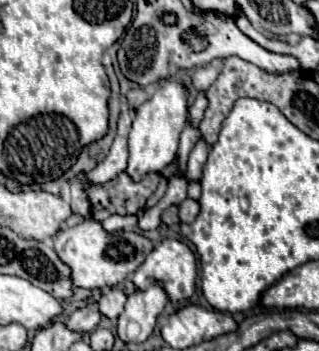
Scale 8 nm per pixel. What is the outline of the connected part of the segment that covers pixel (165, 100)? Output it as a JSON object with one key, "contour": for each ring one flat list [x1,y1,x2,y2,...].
{"contour":[[171,78,159,80,159,90,137,108,137,116,133,120,133,130,129,134,129,166,127,174,139,180,147,172,161,172,169,166,177,156,179,134,187,126,187,98,189,88,183,82,175,82]]}

